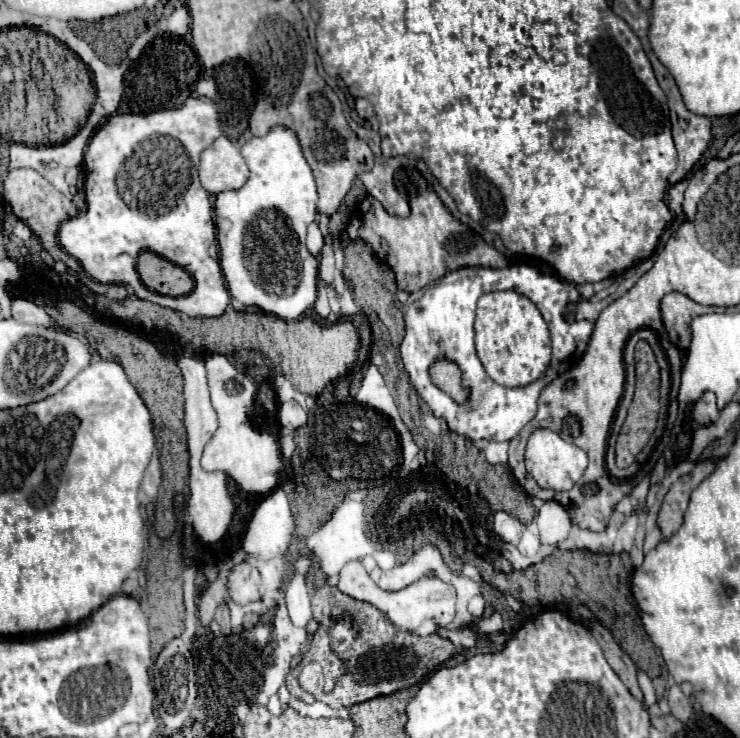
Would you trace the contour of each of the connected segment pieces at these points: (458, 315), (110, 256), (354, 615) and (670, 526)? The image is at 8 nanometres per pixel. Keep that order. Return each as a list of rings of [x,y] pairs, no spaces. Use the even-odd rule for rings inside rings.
[[[528,264],[508,266],[508,268],[460,268],[454,272],[448,272],[444,278],[438,280],[438,284],[430,286],[422,298],[418,298],[404,314],[406,320],[406,336],[400,344],[400,356],[404,362],[404,368],[410,374],[410,380],[414,382],[420,398],[430,406],[432,414],[436,418],[444,418],[448,422],[448,428],[464,438],[470,440],[490,440],[490,442],[504,442],[512,440],[536,414],[536,400],[546,384],[550,384],[560,372],[568,370],[576,354],[584,354],[592,324],[590,322],[566,322],[564,320],[564,308],[570,302],[580,302],[582,296],[576,288],[576,284],[570,284],[566,280],[560,280],[556,276],[544,276],[538,268]],[[502,288],[512,288],[524,296],[528,296],[538,310],[542,312],[550,336],[552,336],[552,362],[544,374],[542,380],[532,382],[524,388],[504,388],[496,384],[488,374],[484,372],[476,350],[474,350],[474,312],[476,302],[482,294],[496,292]],[[434,358],[448,358],[458,362],[462,374],[464,374],[464,386],[470,388],[470,400],[468,404],[460,406],[456,404],[446,392],[436,388],[430,382],[428,366],[434,362]]]
[[[190,96],[184,106],[172,110],[158,110],[152,114],[118,114],[106,120],[88,142],[88,150],[84,154],[84,170],[86,170],[86,204],[88,210],[60,228],[60,244],[62,248],[74,256],[82,268],[100,284],[124,284],[132,286],[134,294],[142,300],[156,302],[160,306],[184,312],[188,316],[220,316],[230,304],[230,294],[224,288],[224,276],[218,260],[208,254],[210,244],[216,242],[216,226],[212,220],[212,204],[208,192],[202,188],[198,180],[198,156],[208,144],[212,144],[220,130],[218,110],[212,100],[200,100]],[[152,250],[170,262],[186,268],[190,276],[196,280],[196,286],[190,294],[182,298],[162,296],[158,292],[148,290],[136,270],[136,258],[140,252]]]
[[[332,586],[318,590],[312,600],[314,620],[322,626],[328,624],[334,654],[346,660],[346,674],[336,680],[334,690],[328,692],[324,700],[332,708],[350,708],[352,704],[418,684],[432,670],[444,664],[444,660],[458,652],[458,648],[450,640],[444,640],[438,634],[418,636],[414,632],[410,634],[398,630],[378,608],[368,602],[358,602],[342,594],[342,600],[338,596],[332,604],[332,590]]]
[[[714,460],[698,462],[690,474],[684,474],[678,482],[672,484],[668,494],[664,496],[664,504],[662,504],[662,510],[658,514],[658,528],[662,532],[662,540],[668,540],[668,536],[672,536],[682,526],[684,512],[686,512],[686,506],[690,500],[690,492],[706,476],[710,476],[714,472],[714,468],[716,468]]]

